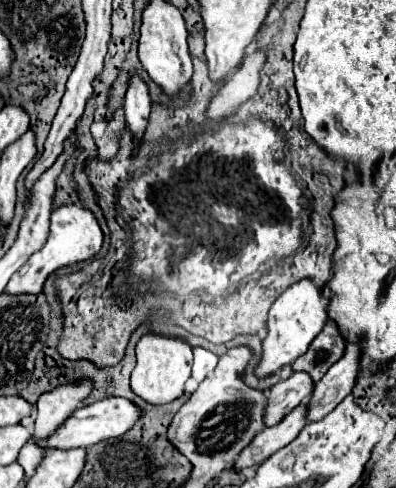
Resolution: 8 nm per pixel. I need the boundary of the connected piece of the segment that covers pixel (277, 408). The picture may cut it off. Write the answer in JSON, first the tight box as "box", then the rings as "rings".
{"box":[266,371,314,427],"rings":[[[294,371],[286,381],[276,383],[268,395],[266,425],[268,427],[276,425],[286,413],[290,413],[302,401],[306,401],[312,391],[314,391],[314,381],[310,381],[310,375],[302,371]]]}

